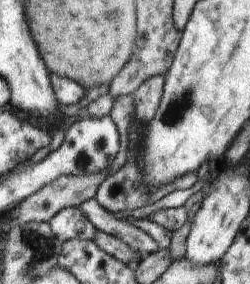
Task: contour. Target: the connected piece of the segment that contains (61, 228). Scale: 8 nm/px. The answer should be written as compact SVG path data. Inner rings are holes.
M68 207L60 210L49 222L50 229L62 243L68 240L93 240L96 236L96 226L90 223L88 216L78 207Z

